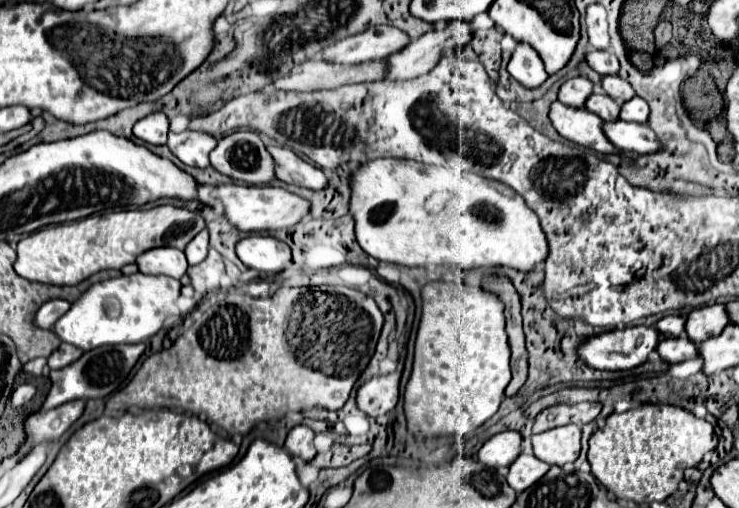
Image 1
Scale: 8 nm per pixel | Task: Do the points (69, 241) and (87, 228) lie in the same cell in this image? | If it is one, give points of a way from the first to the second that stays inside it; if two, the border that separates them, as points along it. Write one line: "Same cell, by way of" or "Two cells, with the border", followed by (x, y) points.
Same cell, by way of (77, 234)

